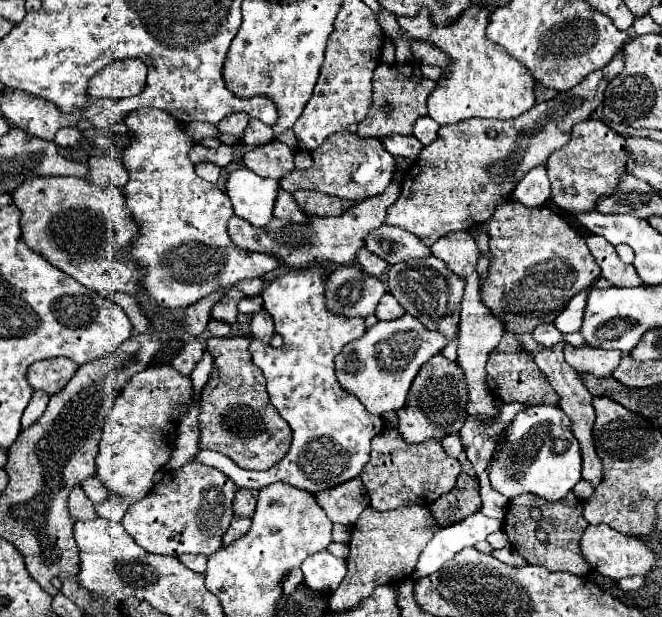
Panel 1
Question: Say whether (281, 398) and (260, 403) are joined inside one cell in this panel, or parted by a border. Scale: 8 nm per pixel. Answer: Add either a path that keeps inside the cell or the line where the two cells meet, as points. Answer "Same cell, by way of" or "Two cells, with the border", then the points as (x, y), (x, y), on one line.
Two cells, with the border (292, 437), (292, 429), (290, 429), (288, 422), (280, 417), (276, 407), (272, 405), (268, 390), (266, 389), (265, 377), (262, 370), (255, 364)

